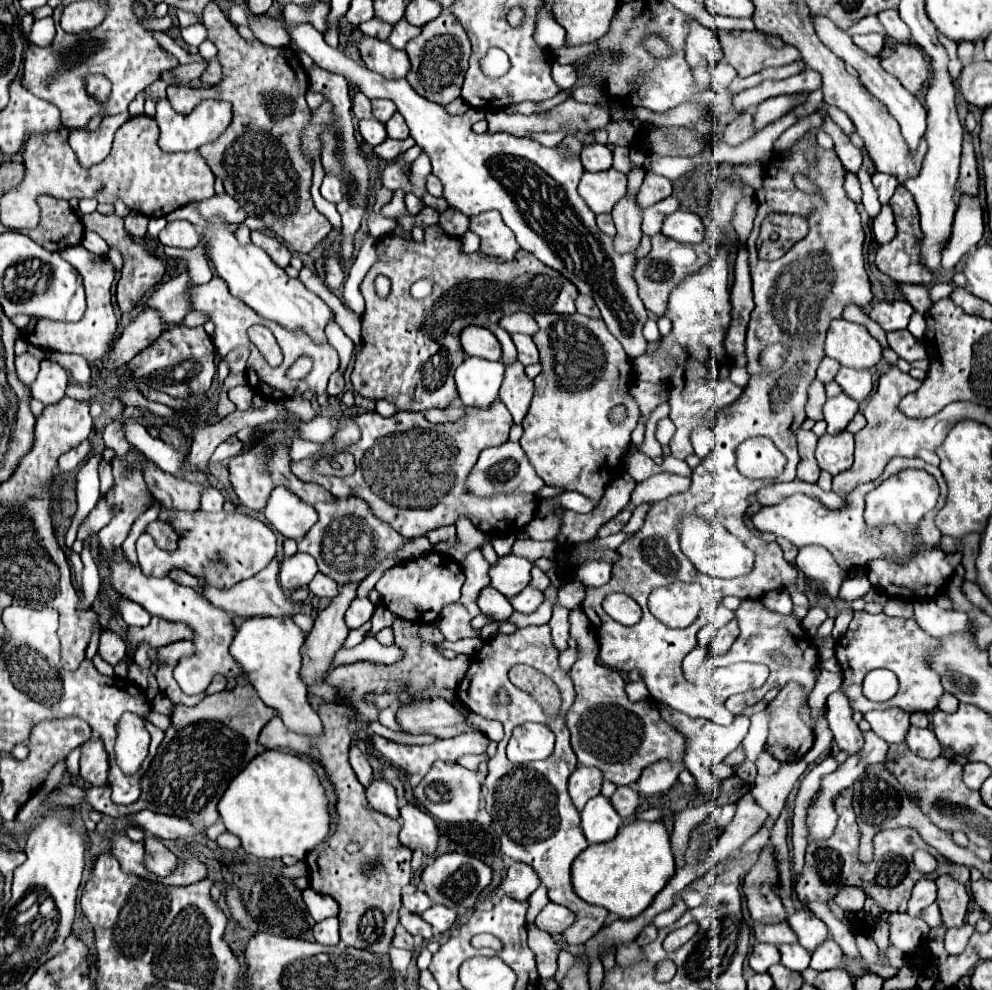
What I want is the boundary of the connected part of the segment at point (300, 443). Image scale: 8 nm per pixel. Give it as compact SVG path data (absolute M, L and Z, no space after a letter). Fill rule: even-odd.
M294 437L289 447L289 455L291 460L300 461L304 458L314 456L319 453L324 447L324 444L318 444L304 440L300 437Z

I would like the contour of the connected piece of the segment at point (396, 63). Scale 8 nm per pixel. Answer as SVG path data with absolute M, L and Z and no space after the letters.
M355 27L351 31L351 41L359 49L359 55L367 69L387 77L387 79L401 79L409 73L409 57L405 51L397 51L387 41L373 39L369 35L361 35Z

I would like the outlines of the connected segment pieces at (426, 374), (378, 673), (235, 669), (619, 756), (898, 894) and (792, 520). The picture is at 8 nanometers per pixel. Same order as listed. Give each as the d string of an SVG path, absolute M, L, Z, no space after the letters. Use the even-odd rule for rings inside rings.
M439 225L425 229L425 241L405 241L397 235L389 235L379 241L379 249L383 253L385 247L385 263L375 263L363 283L361 283L361 295L365 299L365 313L361 317L361 353L357 355L355 369L351 373L353 389L363 395L365 399L377 401L387 399L391 401L399 411L425 411L431 407L447 407L455 397L455 381L453 373L455 367L465 359L463 347L459 343L459 333L467 325L483 325L491 327L499 323L499 319L507 313L525 311L529 315L535 313L575 313L575 299L579 295L577 287L569 279L565 279L561 273L553 271L551 267L545 267L541 261L537 261L527 251L519 251L517 259L511 263L501 263L497 259L489 259L479 253L465 255L459 249L459 239L441 235ZM377 275L385 275L391 279L391 293L387 299L379 299L375 295L373 279ZM419 279L431 279L433 293L427 299L413 299L409 293L409 287Z
M397 619L391 627L395 644L405 653L399 663L371 665L359 661L353 665L335 667L329 671L329 675L325 675L325 683L335 687L337 693L353 707L323 701L317 711L323 721L323 733L317 739L309 739L309 735L297 735L295 731L289 731L279 717L273 717L259 735L259 743L267 749L277 749L279 743L281 747L303 753L325 767L337 797L337 829L331 837L327 837L327 841L319 843L313 849L315 855L309 855L309 887L313 891L331 895L339 903L341 941L347 947L359 947L379 955L387 955L387 947L399 921L401 887L411 881L411 851L399 843L399 821L369 807L365 799L365 787L357 781L347 759L349 745L359 729L377 721L381 709L395 705L401 691L417 693L431 685L453 689L465 677L465 671L469 667L467 655L459 655L457 659L449 661L437 651L433 643L423 641L417 633L419 625ZM351 841L359 843L361 849L357 853L347 851L347 845Z
M121 547L109 551L105 555L105 561L109 563L107 581L117 593L139 603L151 615L163 617L167 621L183 621L189 627L193 627L193 631L197 635L197 639L193 641L195 643L195 655L181 659L179 665L175 667L175 681L179 683L179 687L187 695L203 693L215 675L225 675L225 677L239 677L241 675L241 667L229 655L229 645L235 637L235 629L233 629L231 617L225 611L213 607L199 591L195 591L191 587L183 587L183 585L171 581L169 577L147 577L147 575L143 575L139 565L129 563L129 559L125 557Z
M577 607L569 613L571 635L577 639L581 649L581 657L571 667L569 675L575 683L575 703L567 711L565 723L571 733L571 747L581 765L597 767L605 773L615 785L631 785L639 779L641 771L657 761L673 761L683 763L683 755L687 749L687 739L675 727L671 727L659 713L659 703L655 699L645 701L629 701L625 693L625 679L597 663L597 643L593 631L589 627L587 615ZM603 715L609 715L609 721L601 721Z
M845 789L833 799L835 811L839 815L839 823L835 827L835 833L829 839L823 841L813 841L807 847L805 853L805 865L803 871L795 883L795 891L801 903L829 903L835 899L839 889L853 885L861 887L869 899L873 899L877 905L881 905L889 913L907 913L907 903L911 899L911 889L917 883L917 879L925 877L925 873L917 871L913 865L913 851L925 849L929 851L935 859L939 859L939 875L951 873L959 881L969 881L969 869L965 865L947 865L947 859L933 851L927 843L921 841L921 835L915 833L913 829L897 829L897 831L879 831L875 835L875 859L871 865L859 865L857 863L857 847L859 847L859 829L855 823L855 811L853 811L853 789Z
M893 459L893 463L889 463L883 471L883 475L871 483L865 483L865 485L859 485L853 493L847 495L847 505L845 509L841 511L829 511L825 505L821 505L819 501L807 497L807 495L791 495L791 497L785 497L779 505L773 505L773 507L763 507L759 509L751 521L753 525L759 529L759 531L769 531L769 533L775 533L777 537L785 537L789 539L795 547L805 547L805 545L821 545L825 547L833 559L837 561L837 565L841 569L851 569L855 565L863 567L867 565L867 561L875 559L875 557L885 557L885 559L903 559L905 553L909 551L911 543L895 529L895 527L887 527L885 531L877 533L873 529L869 529L865 525L865 519L863 519L863 509L865 509L865 495L867 495L872 489L879 486L884 480L891 477L891 475L899 473L907 468L915 468L923 471L927 471L936 479L939 489L941 489L941 495L939 495L939 501L937 501L937 507L933 511L929 511L929 515L925 515L925 519L921 521L919 525L919 531L921 531L921 537L923 537L923 543L927 543L929 547L939 547L939 539L941 539L941 533L935 529L935 515L937 511L943 507L945 503L945 495L947 495L947 485L945 485L945 479L941 475L940 469L921 461L921 459Z

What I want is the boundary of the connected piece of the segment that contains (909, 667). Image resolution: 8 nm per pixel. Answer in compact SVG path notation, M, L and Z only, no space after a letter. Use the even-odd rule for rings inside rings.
M865 611L855 613L847 633L841 635L835 643L835 657L843 671L843 691L849 697L851 707L861 713L867 713L871 709L887 709L887 707L901 707L909 713L917 713L917 711L933 713L933 709L937 709L939 697L943 695L943 689L941 683L937 681L937 673L933 673L928 667L925 653L935 647L939 647L939 639L921 631L915 619L889 617L885 613L869 615ZM875 667L891 669L899 679L897 695L883 703L873 703L865 699L861 693L863 677Z

